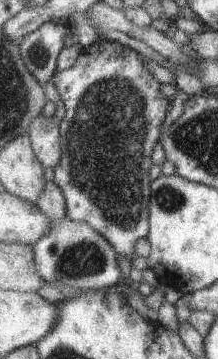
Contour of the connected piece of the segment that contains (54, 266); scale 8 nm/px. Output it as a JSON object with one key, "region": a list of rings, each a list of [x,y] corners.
{"region":[[[68,217],[56,222],[33,246],[33,261],[37,273],[49,283],[61,283],[81,291],[115,287],[123,273],[117,263],[117,252],[113,245],[99,235],[91,225],[80,221],[71,221]]]}

